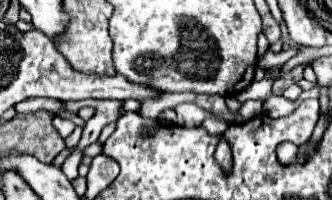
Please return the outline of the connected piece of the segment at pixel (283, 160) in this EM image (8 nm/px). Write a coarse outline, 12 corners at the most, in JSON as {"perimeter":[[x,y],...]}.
{"perimeter":[[291,142],[279,144],[279,164],[291,164],[299,148]]}

